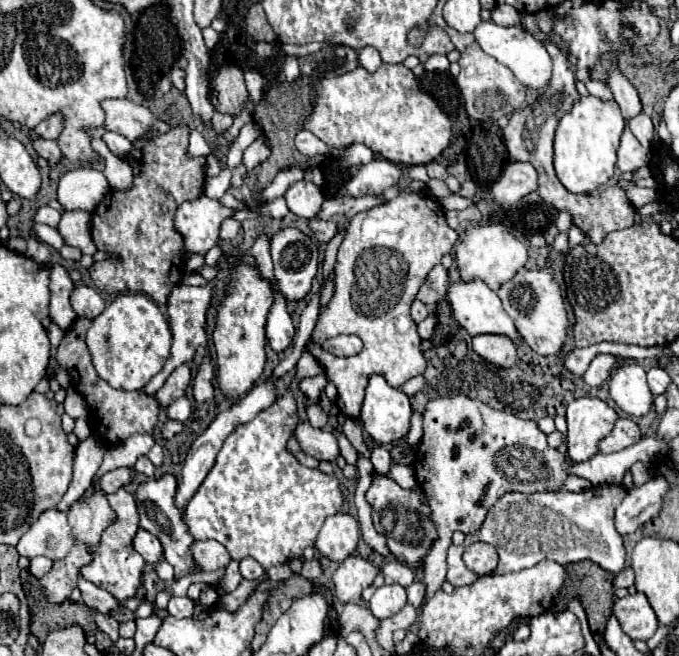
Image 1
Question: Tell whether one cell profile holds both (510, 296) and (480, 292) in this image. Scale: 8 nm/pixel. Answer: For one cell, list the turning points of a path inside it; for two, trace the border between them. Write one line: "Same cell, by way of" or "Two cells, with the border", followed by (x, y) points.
Two cells, with the border (497, 291), (505, 312), (513, 319), (521, 341)

